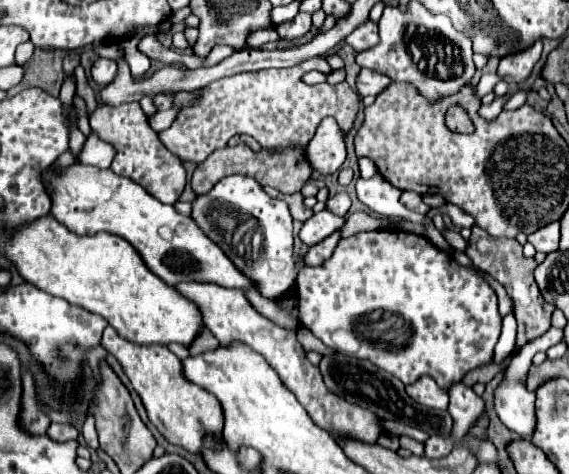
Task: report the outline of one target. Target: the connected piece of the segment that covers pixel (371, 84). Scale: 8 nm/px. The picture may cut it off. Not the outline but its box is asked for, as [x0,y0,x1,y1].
[356,69,390,97]

